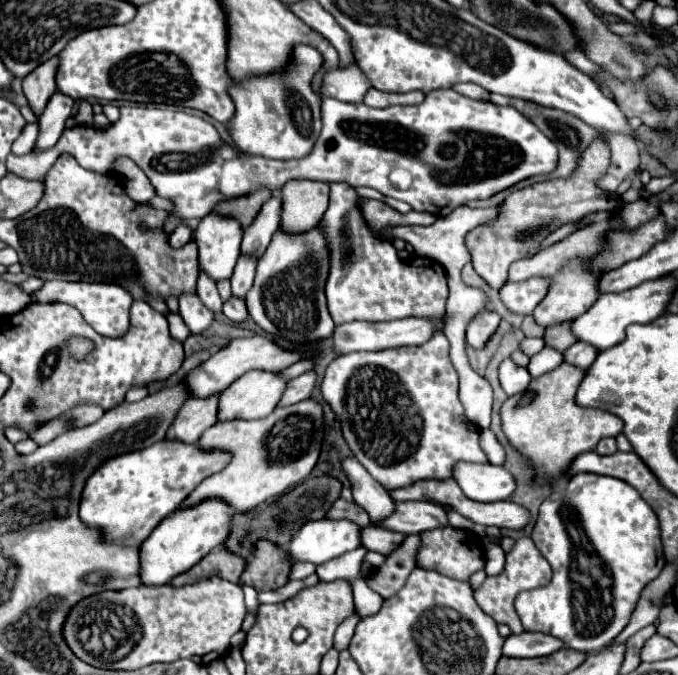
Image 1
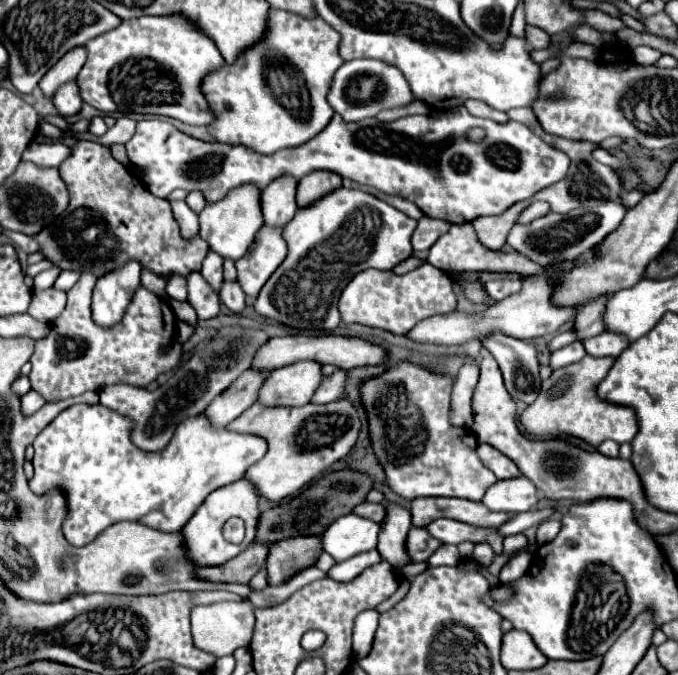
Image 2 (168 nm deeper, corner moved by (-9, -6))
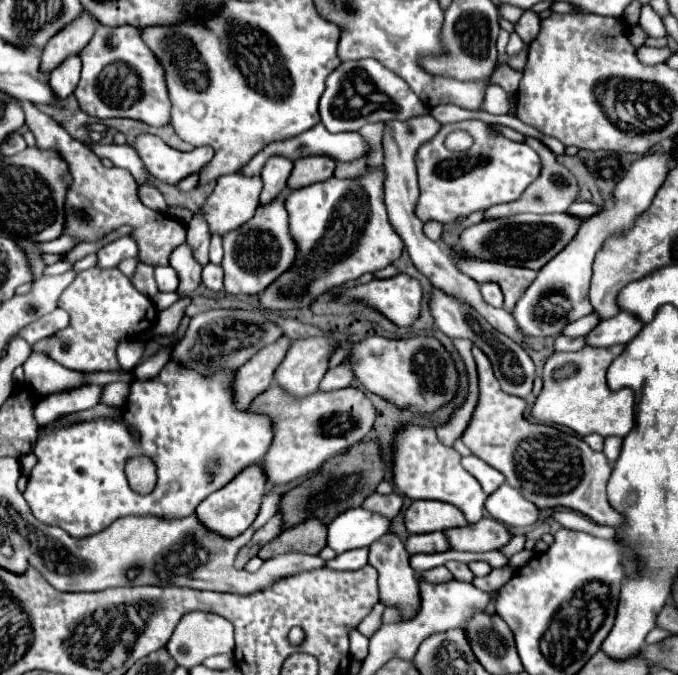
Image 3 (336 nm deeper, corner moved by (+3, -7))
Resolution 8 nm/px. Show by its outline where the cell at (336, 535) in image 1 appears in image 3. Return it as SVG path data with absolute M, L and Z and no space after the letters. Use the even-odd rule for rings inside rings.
M352 508L352 512L342 512L328 524L328 546L336 554L342 554L346 550L370 546L388 530L390 520L364 508Z

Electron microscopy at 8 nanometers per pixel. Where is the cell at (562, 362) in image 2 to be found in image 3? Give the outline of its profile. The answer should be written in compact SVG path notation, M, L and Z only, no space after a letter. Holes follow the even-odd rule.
M558 336L554 342L554 352L576 352L584 348L584 338L566 338Z

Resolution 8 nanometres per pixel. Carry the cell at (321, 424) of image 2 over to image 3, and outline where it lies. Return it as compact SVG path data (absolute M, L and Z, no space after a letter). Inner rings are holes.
M272 384L252 400L248 412L262 414L272 420L274 440L264 460L258 462L272 486L284 486L316 472L328 458L358 444L374 424L374 406L358 388L314 392L308 398L292 398Z

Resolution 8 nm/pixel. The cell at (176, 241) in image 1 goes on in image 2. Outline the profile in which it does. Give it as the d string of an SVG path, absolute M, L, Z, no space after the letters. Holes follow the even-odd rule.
M170 201L170 207L172 207L172 213L180 225L180 231L186 239L190 237L196 237L196 233L200 231L198 227L198 215L192 213L192 209L184 203L184 201Z

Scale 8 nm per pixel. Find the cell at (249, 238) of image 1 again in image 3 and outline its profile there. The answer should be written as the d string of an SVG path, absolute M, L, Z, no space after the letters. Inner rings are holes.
M284 158L268 160L268 164L264 166L262 176L260 176L262 182L264 182L264 188L262 188L262 194L260 194L260 204L268 204L268 200L272 202L282 194L292 166L294 164L290 160L284 160Z

